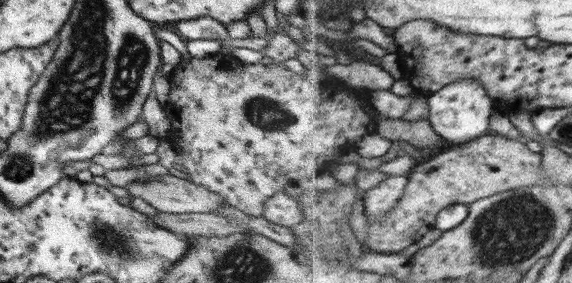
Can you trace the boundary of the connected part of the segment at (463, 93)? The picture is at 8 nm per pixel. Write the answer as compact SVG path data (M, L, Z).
M480 80L455 81L443 90L432 94L428 101L431 107L429 118L434 129L453 144L465 144L492 132L490 118L496 107L488 88Z

